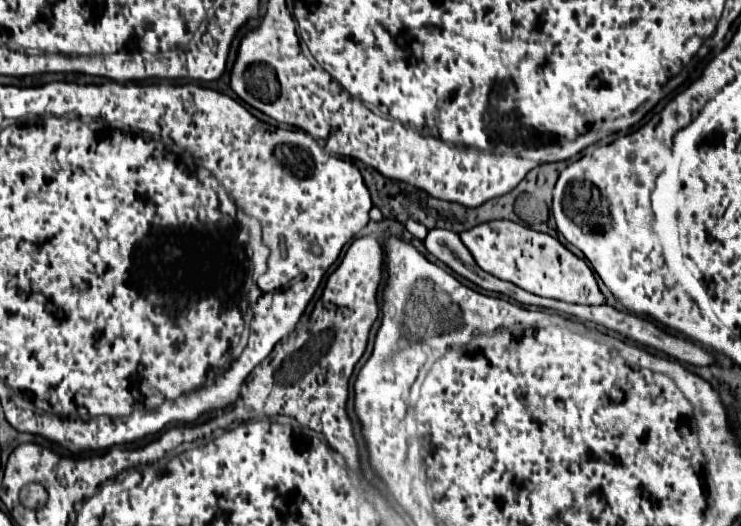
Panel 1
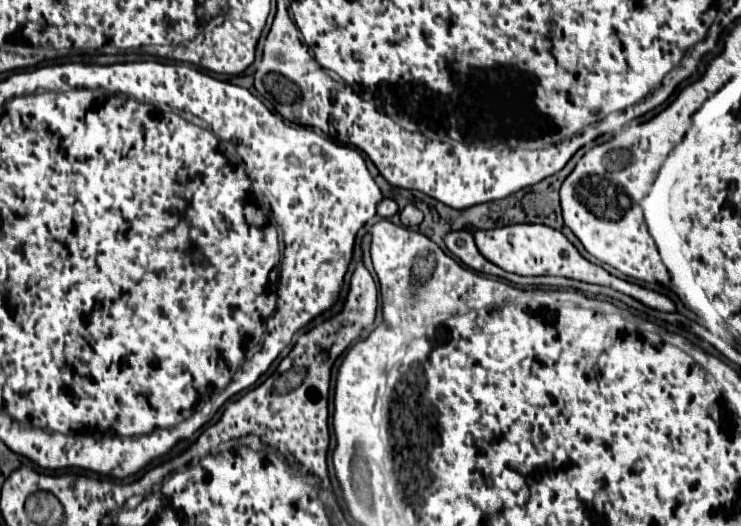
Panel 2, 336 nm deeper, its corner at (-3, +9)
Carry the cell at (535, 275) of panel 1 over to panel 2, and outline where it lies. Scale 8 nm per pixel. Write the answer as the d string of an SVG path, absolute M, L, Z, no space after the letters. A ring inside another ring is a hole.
M511 224L511 226L503 226L503 228L493 228L493 230L475 230L473 236L475 236L475 244L477 244L479 252L489 262L503 268L505 272L513 272L519 276L563 276L563 278L571 278L571 280L579 280L579 282L609 286L609 288L619 290L619 292L639 300L641 304L659 310L659 312L675 312L675 304L667 296L657 294L657 292L653 292L645 286L639 286L635 282L627 282L617 276L611 276L601 266L587 262L577 252L577 248L555 228L549 228L543 224Z

